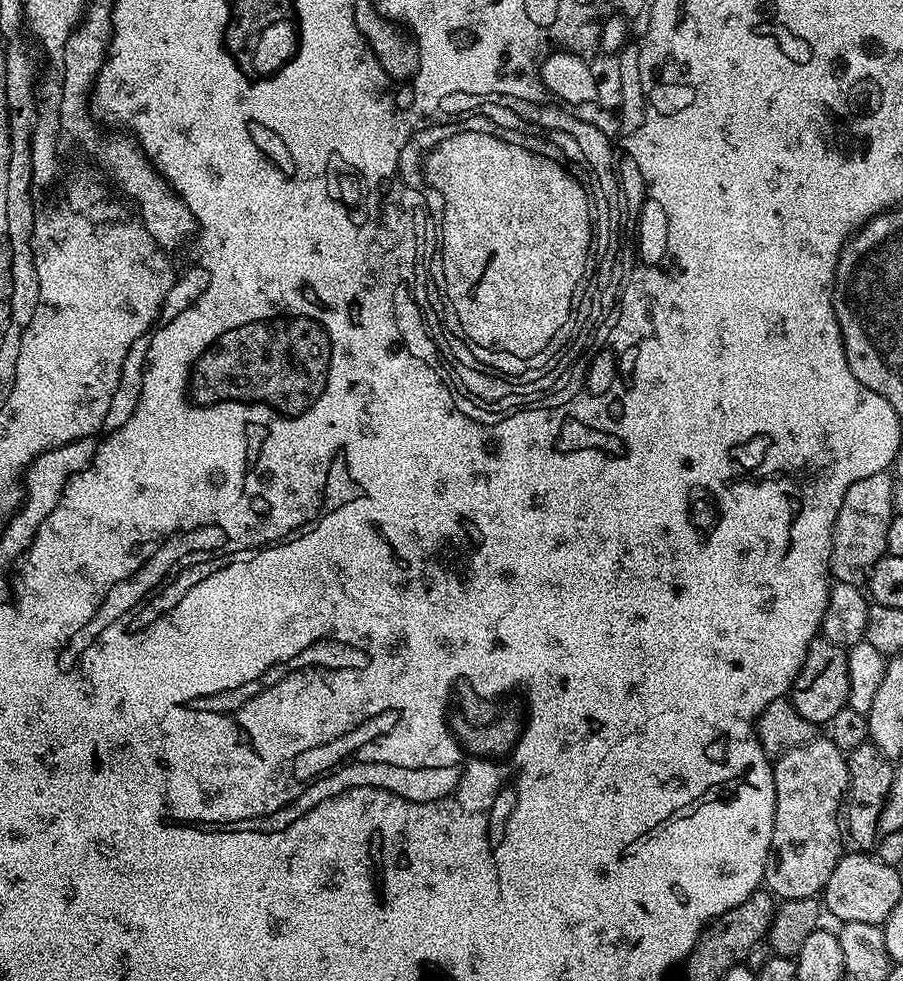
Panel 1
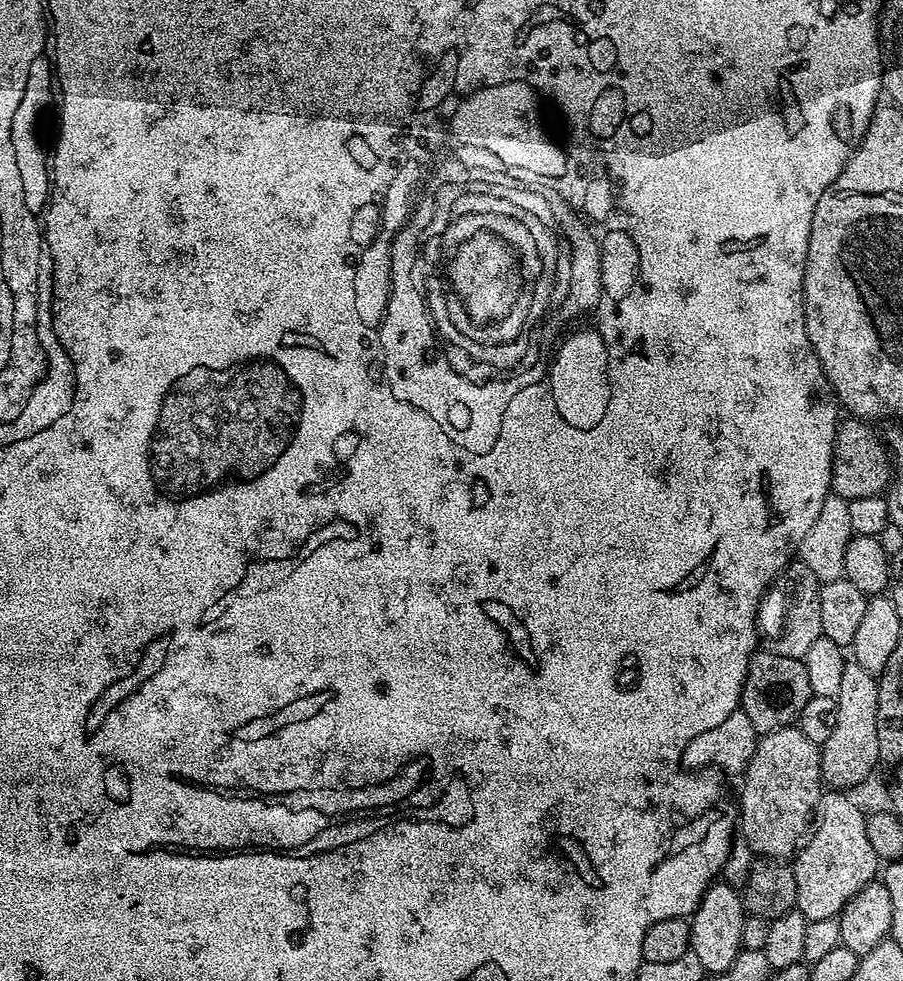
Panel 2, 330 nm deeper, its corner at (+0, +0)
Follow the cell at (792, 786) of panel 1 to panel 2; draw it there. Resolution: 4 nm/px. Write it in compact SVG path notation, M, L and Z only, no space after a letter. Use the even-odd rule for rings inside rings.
M799 726L765 732L757 739L754 754L742 773L744 785L740 788L740 804L738 803L739 835L746 840L750 850L757 857L784 862L795 857L800 851L802 841L809 835L820 806L820 750L821 745L810 742L810 738L802 734Z

